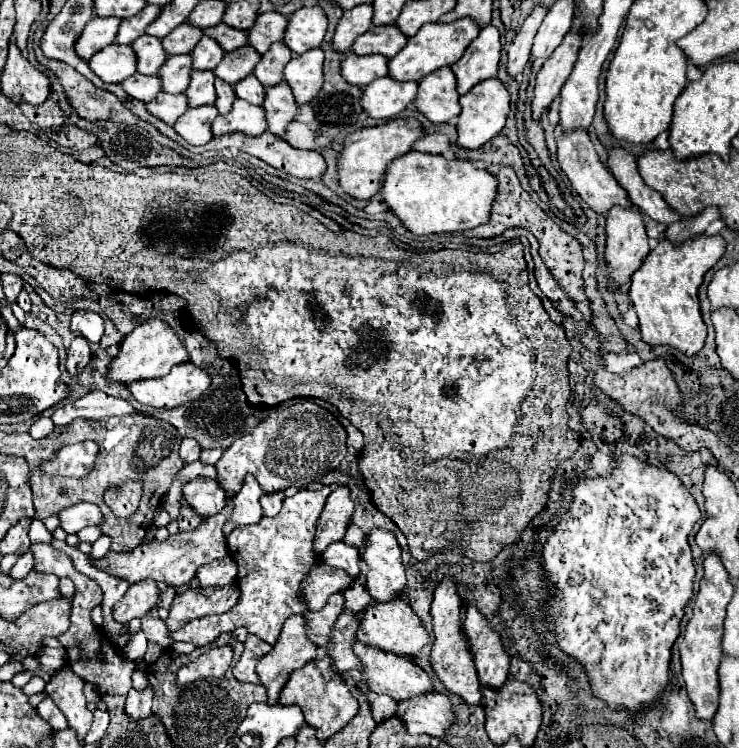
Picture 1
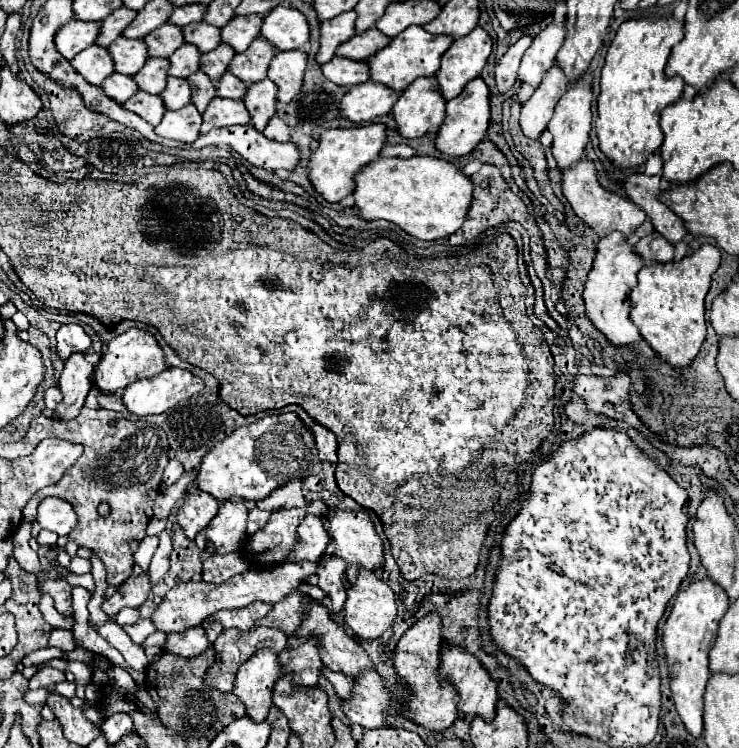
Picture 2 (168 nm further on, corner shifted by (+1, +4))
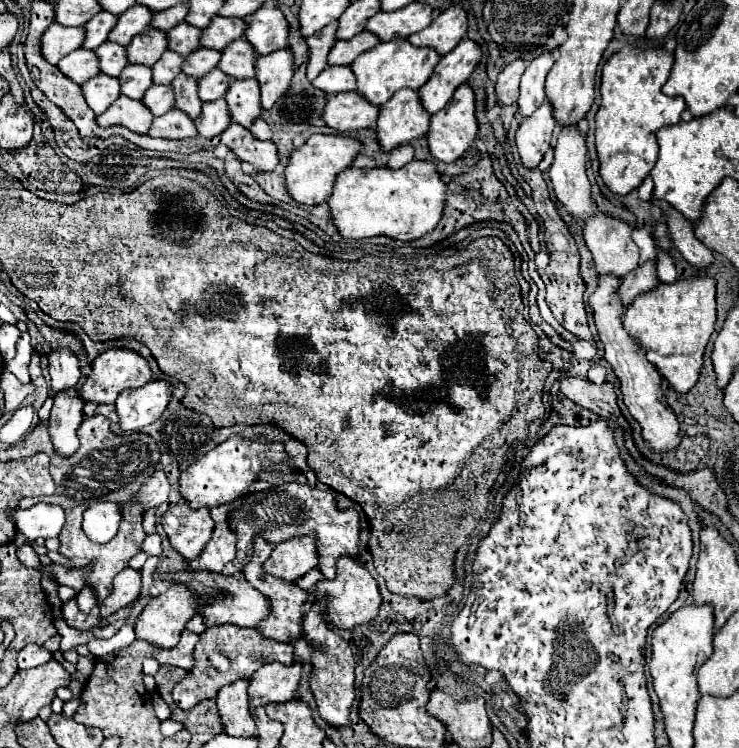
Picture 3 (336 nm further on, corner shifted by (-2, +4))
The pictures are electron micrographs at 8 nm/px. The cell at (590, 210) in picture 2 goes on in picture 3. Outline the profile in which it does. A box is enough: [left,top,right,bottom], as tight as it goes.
[583,212,639,278]

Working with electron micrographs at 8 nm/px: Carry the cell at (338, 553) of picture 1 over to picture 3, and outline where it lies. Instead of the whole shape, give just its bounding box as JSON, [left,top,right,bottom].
[305,602,355,726]

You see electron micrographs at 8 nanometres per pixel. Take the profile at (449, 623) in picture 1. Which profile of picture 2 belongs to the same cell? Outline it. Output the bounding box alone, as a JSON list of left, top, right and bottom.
[394,612,458,732]

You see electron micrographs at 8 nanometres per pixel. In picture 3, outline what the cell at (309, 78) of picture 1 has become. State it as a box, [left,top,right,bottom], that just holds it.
[257,50,293,110]

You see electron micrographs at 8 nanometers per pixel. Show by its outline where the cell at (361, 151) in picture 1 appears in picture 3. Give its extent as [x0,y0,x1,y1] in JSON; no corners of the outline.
[285,134,361,206]

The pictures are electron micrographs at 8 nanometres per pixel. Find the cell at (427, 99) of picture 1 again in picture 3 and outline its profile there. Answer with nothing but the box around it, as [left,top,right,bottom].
[375,90,429,152]

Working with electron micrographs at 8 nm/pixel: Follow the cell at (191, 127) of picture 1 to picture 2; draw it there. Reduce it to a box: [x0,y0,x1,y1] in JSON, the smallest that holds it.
[154,104,202,144]

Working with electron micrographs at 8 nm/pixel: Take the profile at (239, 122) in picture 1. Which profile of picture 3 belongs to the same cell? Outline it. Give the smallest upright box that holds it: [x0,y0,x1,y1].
[193,98,231,138]

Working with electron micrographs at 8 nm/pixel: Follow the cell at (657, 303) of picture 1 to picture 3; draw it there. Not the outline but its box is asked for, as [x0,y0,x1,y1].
[623,276,715,392]

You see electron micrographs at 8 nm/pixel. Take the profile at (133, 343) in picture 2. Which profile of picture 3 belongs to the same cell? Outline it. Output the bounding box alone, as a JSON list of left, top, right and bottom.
[77,348,151,404]

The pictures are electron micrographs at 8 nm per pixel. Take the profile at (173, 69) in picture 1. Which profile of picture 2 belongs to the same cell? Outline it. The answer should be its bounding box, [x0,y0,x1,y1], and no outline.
[134,58,170,94]

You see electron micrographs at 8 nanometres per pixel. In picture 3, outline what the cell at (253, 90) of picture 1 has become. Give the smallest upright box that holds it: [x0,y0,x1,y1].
[197,70,229,102]

